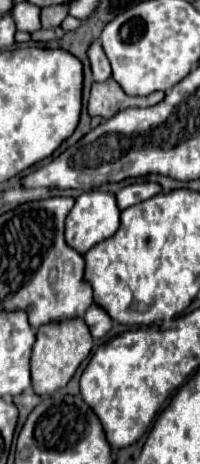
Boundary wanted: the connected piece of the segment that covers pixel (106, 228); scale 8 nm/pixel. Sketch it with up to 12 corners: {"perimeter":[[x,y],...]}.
{"perimeter":[[109,191],[77,197],[65,237],[85,253],[121,225]]}

